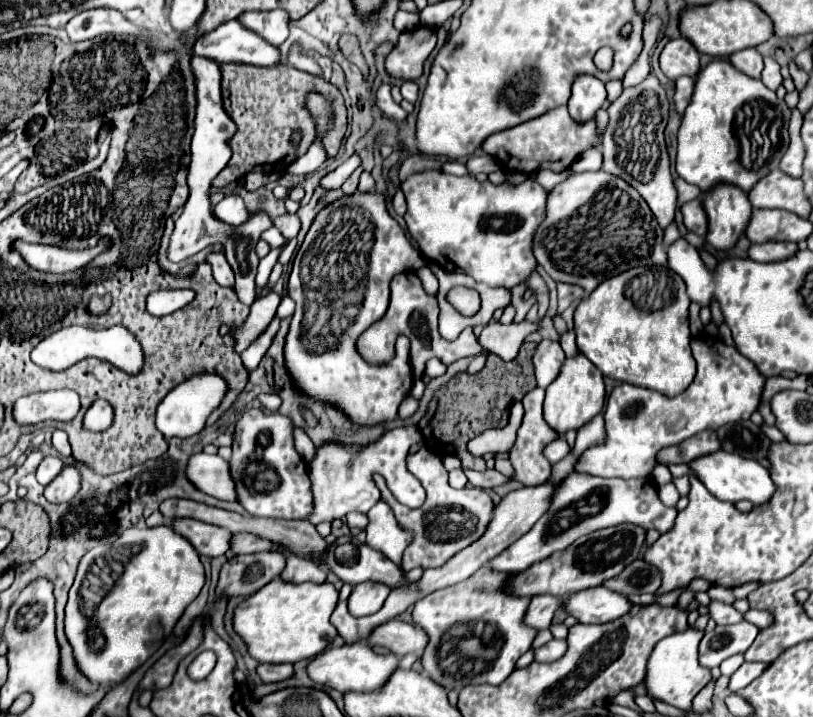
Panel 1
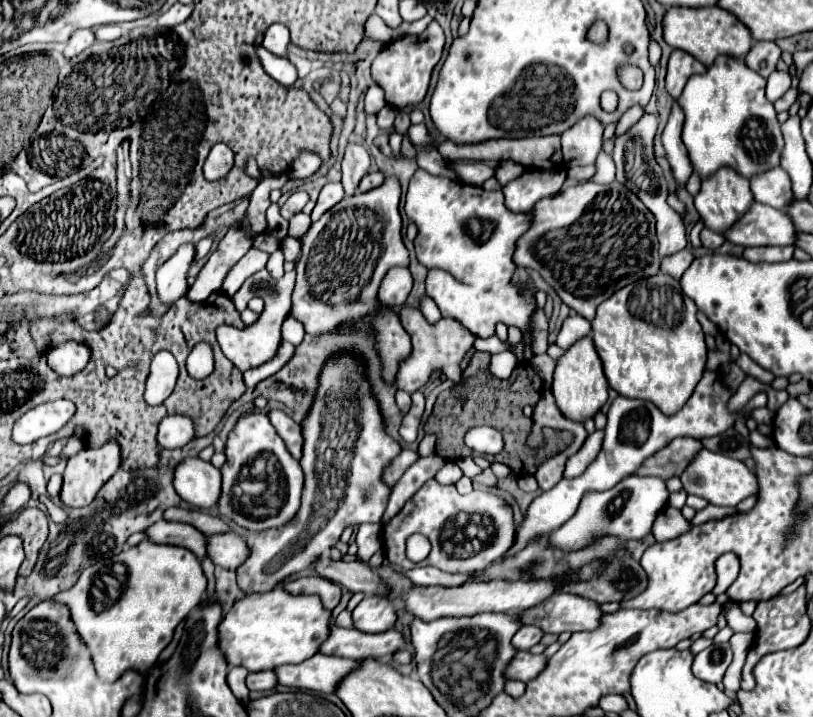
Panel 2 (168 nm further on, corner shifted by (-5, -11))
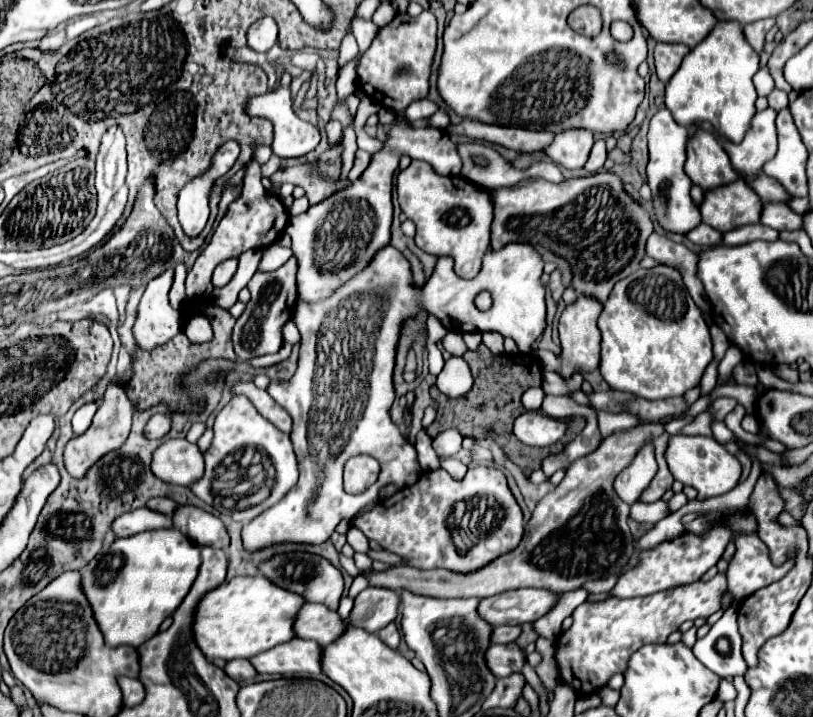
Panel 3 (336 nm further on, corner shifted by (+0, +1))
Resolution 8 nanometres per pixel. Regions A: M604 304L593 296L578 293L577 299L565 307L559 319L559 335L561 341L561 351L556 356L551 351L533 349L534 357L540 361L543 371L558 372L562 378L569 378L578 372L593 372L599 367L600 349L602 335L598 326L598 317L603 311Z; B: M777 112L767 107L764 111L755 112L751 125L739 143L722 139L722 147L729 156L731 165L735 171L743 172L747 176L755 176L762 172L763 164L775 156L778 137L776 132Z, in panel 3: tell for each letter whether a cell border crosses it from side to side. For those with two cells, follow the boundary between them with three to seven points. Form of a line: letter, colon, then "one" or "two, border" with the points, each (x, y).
A: one
B: one

